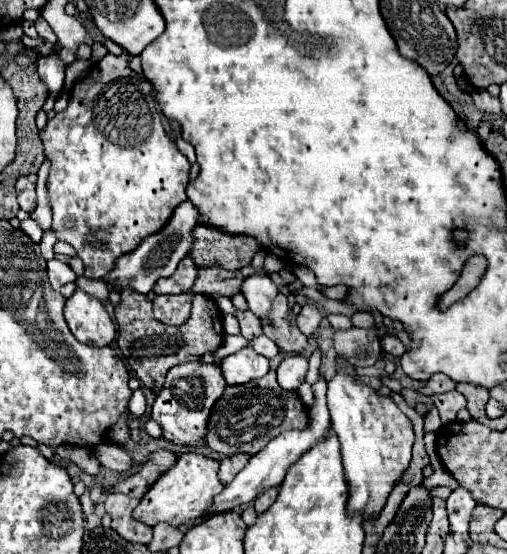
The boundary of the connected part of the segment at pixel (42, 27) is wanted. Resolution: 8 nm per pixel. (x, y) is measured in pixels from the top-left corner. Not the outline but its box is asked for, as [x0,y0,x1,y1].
[35,16,57,44]

